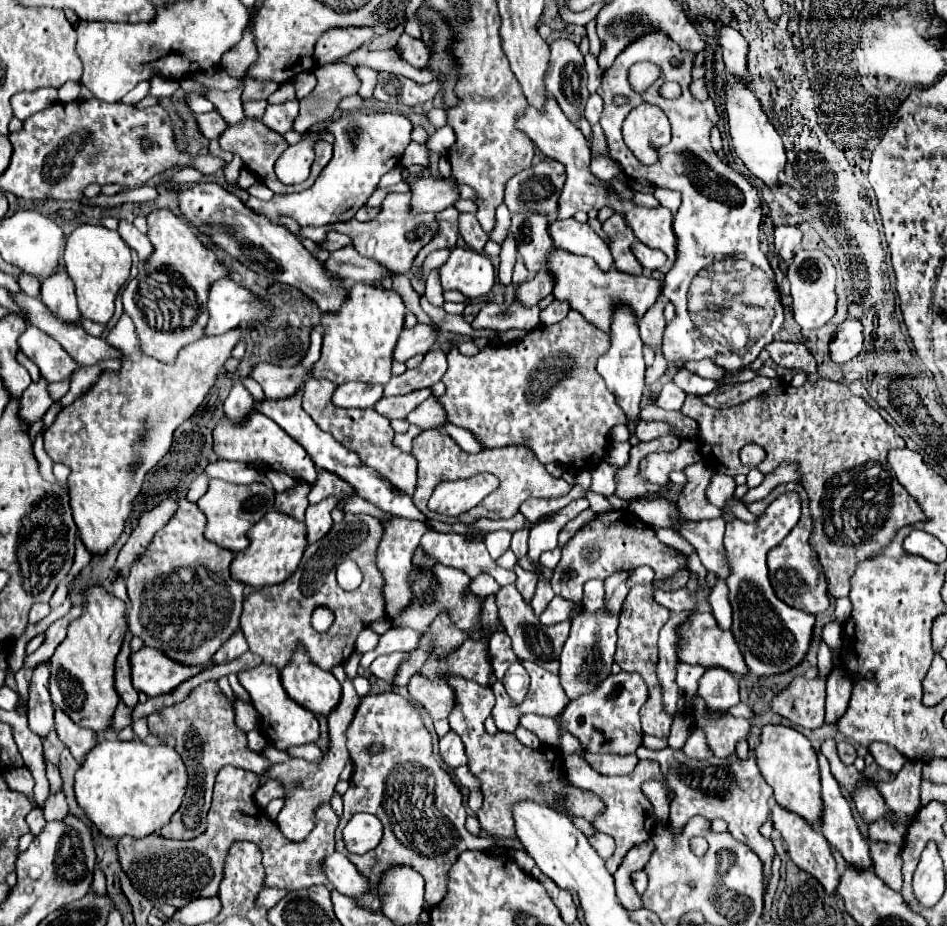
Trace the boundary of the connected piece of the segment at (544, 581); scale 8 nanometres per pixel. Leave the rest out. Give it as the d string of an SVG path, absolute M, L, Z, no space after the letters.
M541 567L541 579L539 579L537 591L535 591L533 599L531 599L531 607L533 607L535 615L541 615L547 609L549 601L553 599L553 591L551 591L551 585L549 585L549 577L551 577L551 571L545 569L545 567Z

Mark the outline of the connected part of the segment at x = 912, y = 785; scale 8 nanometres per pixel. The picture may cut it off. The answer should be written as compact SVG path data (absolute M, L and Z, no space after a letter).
M907 761L891 783L873 781L883 795L889 809L905 815L915 815L921 807L919 785L921 785L921 761Z

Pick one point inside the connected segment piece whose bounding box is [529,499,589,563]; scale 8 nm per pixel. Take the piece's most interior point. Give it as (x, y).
(543, 536)

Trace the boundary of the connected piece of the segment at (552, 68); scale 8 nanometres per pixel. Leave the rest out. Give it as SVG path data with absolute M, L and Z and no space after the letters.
M569 39L551 43L551 59L545 75L547 91L557 99L559 107L573 125L579 125L589 99L587 71L579 47Z

